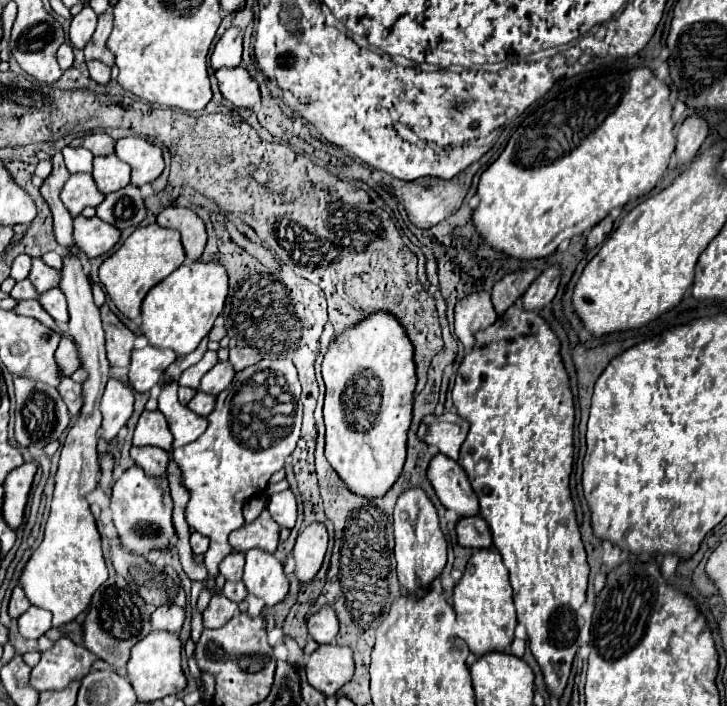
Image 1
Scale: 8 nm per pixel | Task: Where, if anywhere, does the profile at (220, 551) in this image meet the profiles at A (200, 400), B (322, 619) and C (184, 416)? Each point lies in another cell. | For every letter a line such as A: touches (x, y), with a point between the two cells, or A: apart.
A: touches (213, 409)
B: apart
C: touches (195, 438)

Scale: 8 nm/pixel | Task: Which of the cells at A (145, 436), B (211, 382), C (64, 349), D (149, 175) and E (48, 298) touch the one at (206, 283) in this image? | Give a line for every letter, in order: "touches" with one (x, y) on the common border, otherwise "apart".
A: apart
B: apart
C: apart
D: apart
E: apart

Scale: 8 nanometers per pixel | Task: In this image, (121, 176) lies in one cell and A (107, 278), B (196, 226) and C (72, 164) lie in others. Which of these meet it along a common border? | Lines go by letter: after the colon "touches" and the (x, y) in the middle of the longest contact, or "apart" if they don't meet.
A: apart
B: apart
C: touches (91, 164)

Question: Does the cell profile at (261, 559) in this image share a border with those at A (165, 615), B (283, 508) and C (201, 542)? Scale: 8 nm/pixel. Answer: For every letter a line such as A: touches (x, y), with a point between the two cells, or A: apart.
A: apart
B: apart
C: apart

